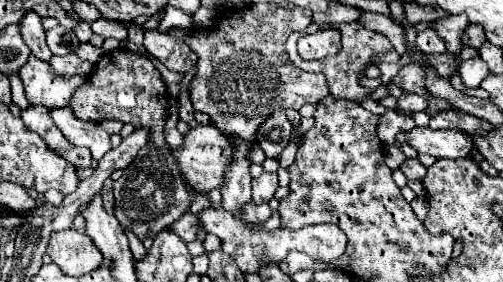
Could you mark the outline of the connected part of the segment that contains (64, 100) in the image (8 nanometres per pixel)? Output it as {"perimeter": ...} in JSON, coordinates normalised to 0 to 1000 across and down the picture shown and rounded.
{"perimeter":[[[58,202],[54,230],[38,252],[38,273],[50,309],[54,358],[62,372],[93,372],[93,379],[137,379],[141,344],[157,301],[173,294],[177,266],[145,266],[145,273],[125,273],[109,266],[97,238],[97,223],[78,216],[74,202]]]}

